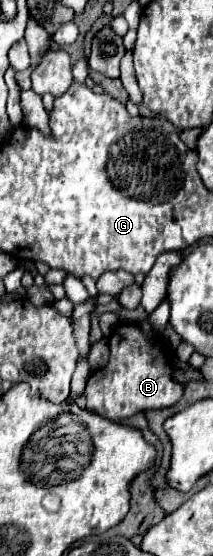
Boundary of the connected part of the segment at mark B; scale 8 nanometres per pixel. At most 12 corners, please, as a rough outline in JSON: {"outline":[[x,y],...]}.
{"outline":[[137,326],[110,336],[87,410],[117,422],[173,406],[170,355]]}

